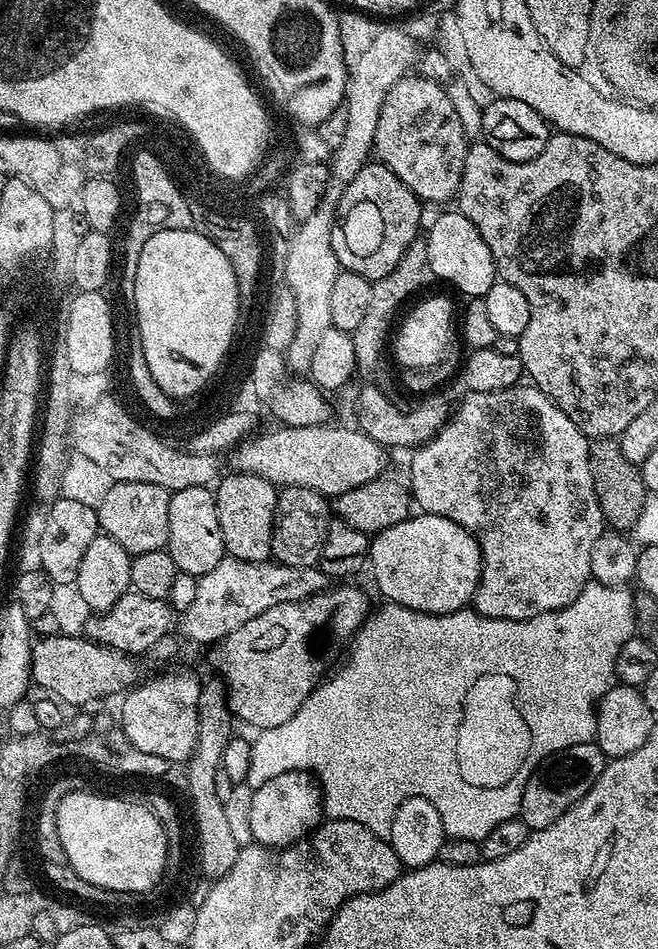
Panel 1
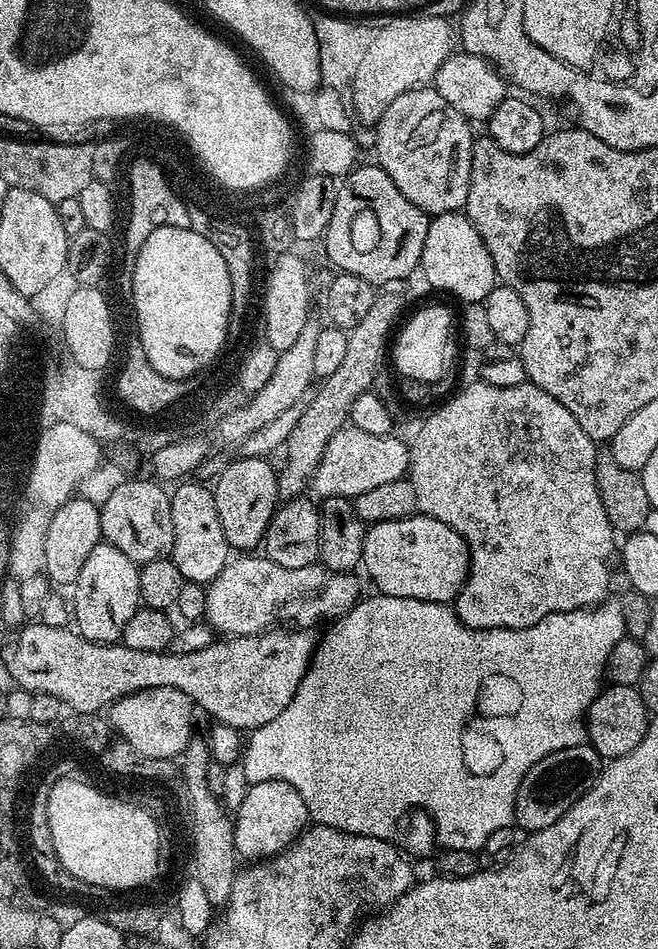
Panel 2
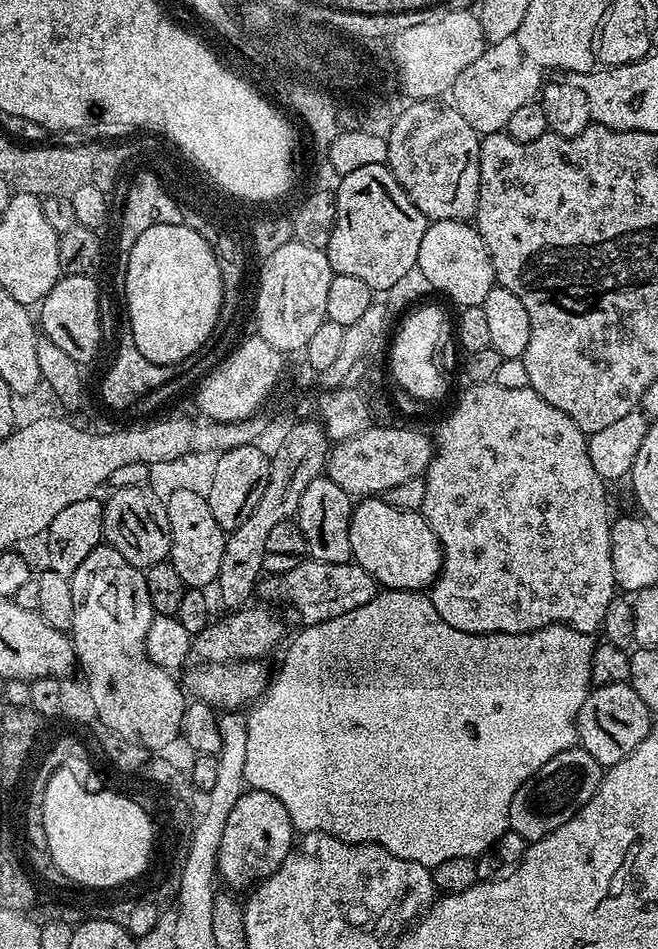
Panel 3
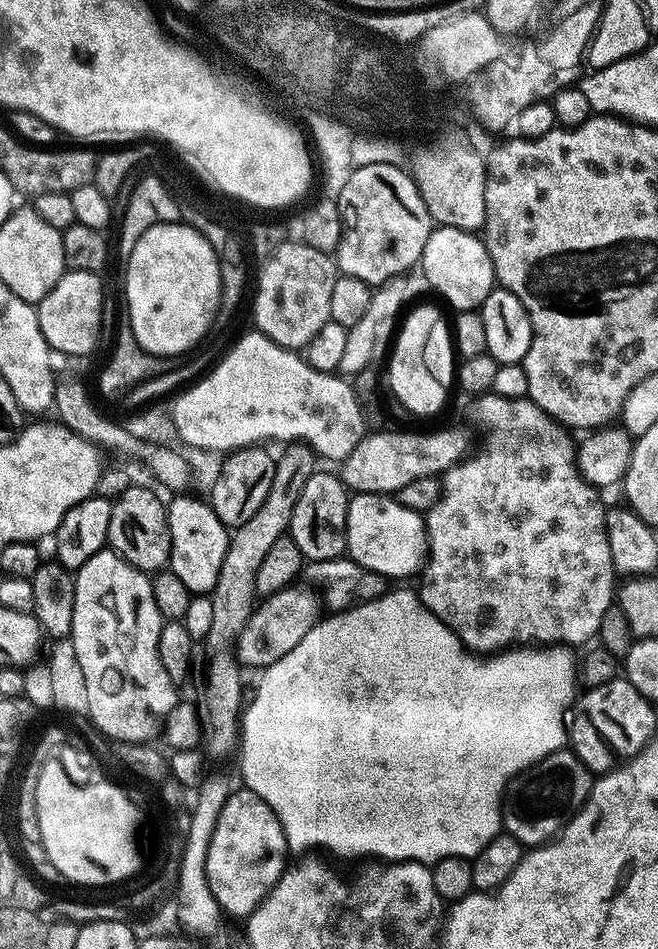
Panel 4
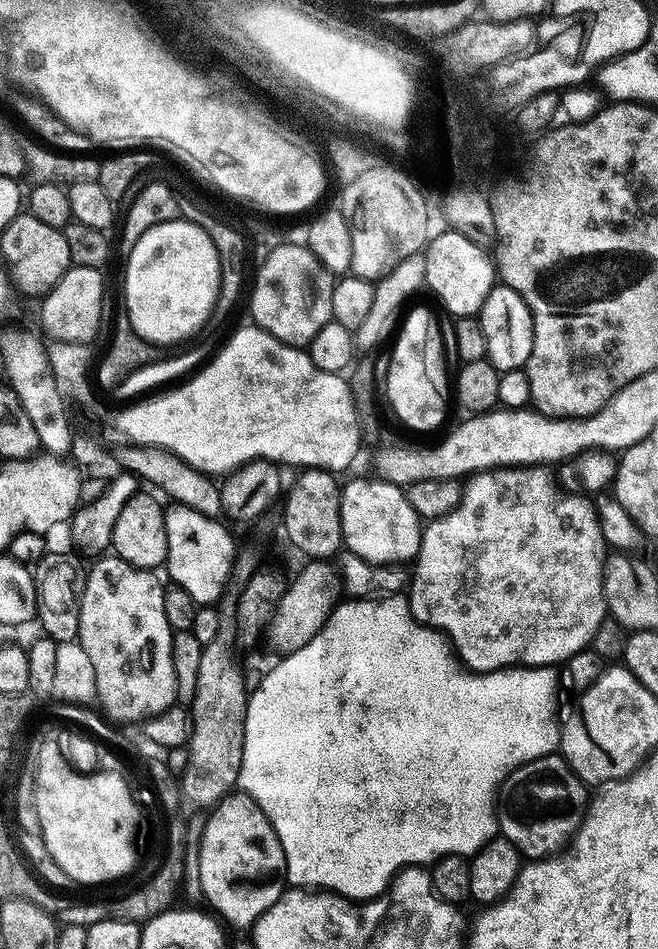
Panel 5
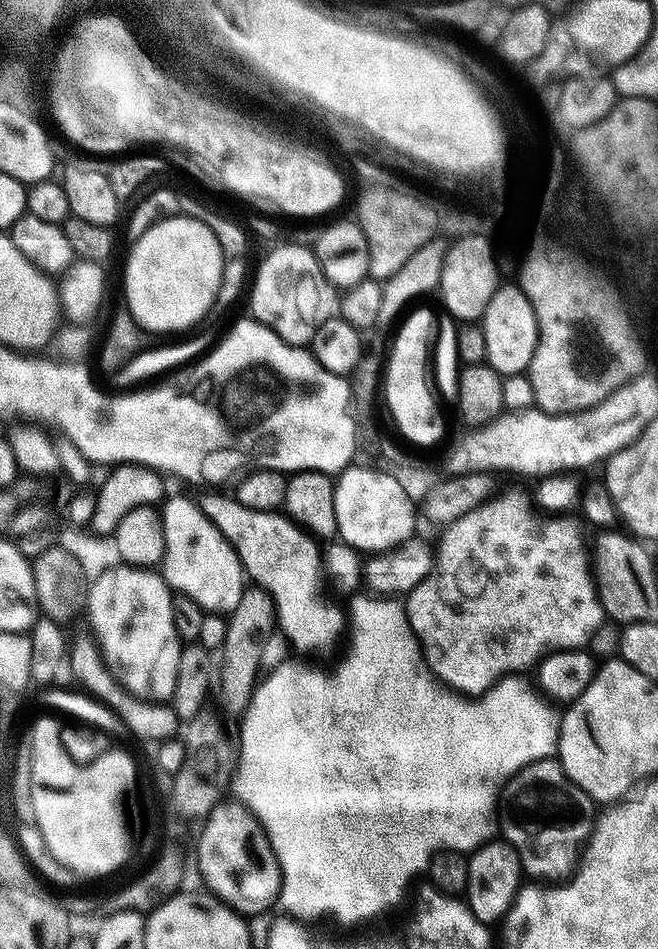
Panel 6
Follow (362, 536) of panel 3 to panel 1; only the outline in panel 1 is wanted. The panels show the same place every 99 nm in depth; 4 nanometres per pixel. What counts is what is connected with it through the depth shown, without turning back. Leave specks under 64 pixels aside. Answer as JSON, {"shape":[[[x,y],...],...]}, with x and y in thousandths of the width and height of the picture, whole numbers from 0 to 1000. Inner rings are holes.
{"shape":[[[626,542],[620,547],[570,562],[562,569],[562,603],[578,619],[585,633],[608,636],[612,641],[676,649],[710,642],[719,635],[723,619],[729,615],[729,572],[702,554],[684,546]]]}

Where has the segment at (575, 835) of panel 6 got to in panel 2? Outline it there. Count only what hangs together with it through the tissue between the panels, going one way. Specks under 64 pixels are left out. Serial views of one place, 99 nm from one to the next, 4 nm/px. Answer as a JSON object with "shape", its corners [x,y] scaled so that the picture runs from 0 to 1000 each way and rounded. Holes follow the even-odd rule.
{"shape":[[[892,782],[842,790],[842,795],[830,795],[830,799],[805,807],[787,828],[783,871],[807,879],[830,870],[842,870],[842,866],[848,866],[848,862],[854,862],[854,858],[860,858],[860,854],[866,854],[866,849],[878,845],[878,841],[884,841],[900,831],[913,812],[915,799]]]}

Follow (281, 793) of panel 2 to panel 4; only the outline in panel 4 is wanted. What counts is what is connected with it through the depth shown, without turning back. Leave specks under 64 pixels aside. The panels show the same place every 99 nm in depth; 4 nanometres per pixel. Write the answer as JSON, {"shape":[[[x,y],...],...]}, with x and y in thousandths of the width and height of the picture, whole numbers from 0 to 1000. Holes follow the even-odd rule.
{"shape":[[[360,830],[360,835],[359,831],[348,834],[343,849],[337,849],[337,858],[331,858],[331,870],[325,870],[325,879],[319,883],[313,900],[313,925],[336,962],[347,964],[348,961],[353,965],[375,967],[413,941],[413,935],[426,928],[426,922],[435,918],[432,902],[439,901],[439,896],[416,854],[410,854],[410,849],[404,849],[404,845],[378,830]]]}

